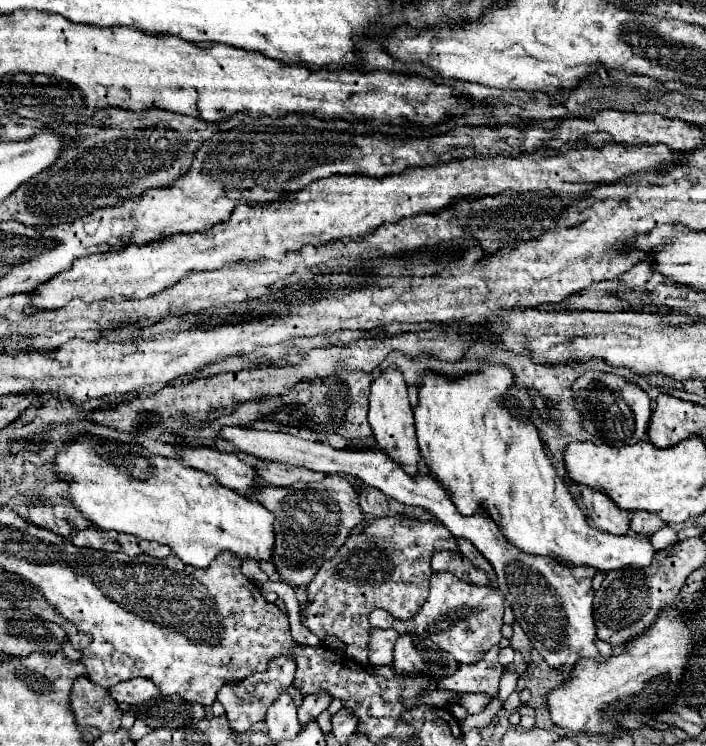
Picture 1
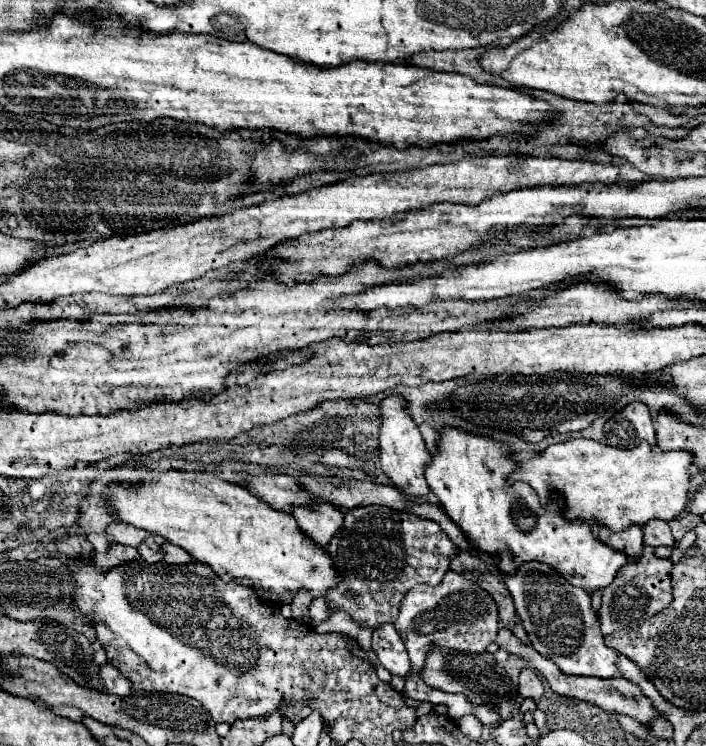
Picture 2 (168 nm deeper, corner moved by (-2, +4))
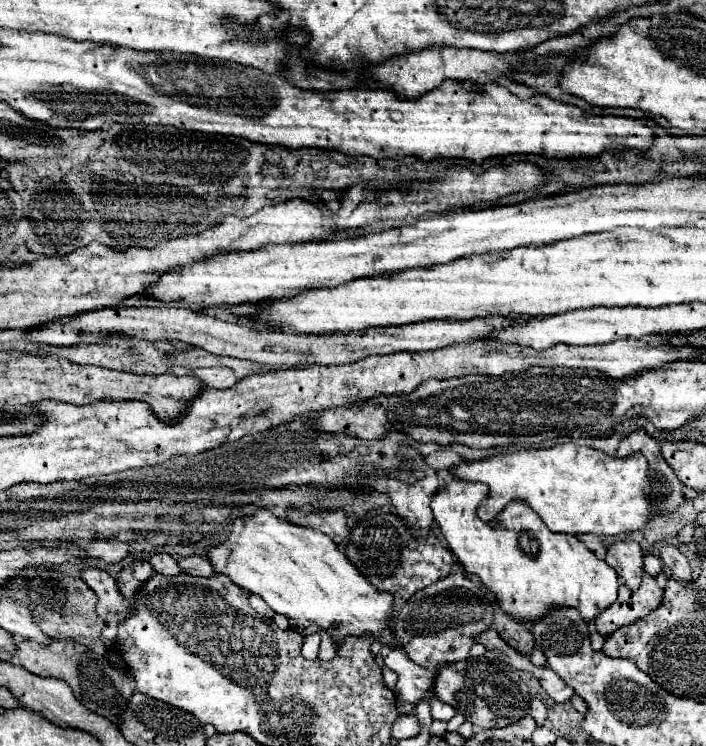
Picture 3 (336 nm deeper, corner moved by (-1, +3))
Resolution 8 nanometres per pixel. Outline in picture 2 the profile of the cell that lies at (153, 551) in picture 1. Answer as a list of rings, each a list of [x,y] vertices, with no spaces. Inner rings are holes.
[[[162,544],[160,550],[164,554],[164,562],[168,562],[168,564],[186,564],[186,562],[192,562],[192,556],[188,556],[188,552],[184,552],[180,546]]]

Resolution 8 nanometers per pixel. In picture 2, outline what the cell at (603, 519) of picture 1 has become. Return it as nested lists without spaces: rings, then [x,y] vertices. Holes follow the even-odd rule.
[[[598,524],[598,538],[608,546],[626,552],[632,558],[638,558],[642,554],[642,528],[638,524],[632,524],[620,532],[612,532],[610,528]]]

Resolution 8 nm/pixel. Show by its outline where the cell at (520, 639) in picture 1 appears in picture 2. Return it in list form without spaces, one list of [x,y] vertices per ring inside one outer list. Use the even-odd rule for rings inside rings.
[[[524,668],[520,672],[520,688],[518,688],[520,696],[522,698],[534,698],[536,702],[542,698],[544,694],[544,686],[542,686],[542,680],[538,678],[536,672],[532,672],[530,668]]]

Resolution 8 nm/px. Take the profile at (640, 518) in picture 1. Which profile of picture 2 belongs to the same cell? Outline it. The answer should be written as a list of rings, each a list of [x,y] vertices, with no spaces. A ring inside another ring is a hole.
[[[650,520],[642,526],[642,532],[644,532],[644,542],[650,544],[650,546],[672,546],[674,544],[674,536],[670,532],[670,526],[668,522],[664,520]]]

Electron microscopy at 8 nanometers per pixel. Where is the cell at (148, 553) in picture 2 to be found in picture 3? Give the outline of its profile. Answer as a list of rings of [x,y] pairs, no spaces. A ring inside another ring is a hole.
[[[159,553],[159,555],[153,555],[151,559],[149,559],[149,563],[153,565],[153,569],[157,571],[157,573],[161,573],[161,575],[179,575],[179,573],[183,573],[181,571],[181,567],[177,565],[177,561],[171,557],[171,555],[167,555],[167,553]]]

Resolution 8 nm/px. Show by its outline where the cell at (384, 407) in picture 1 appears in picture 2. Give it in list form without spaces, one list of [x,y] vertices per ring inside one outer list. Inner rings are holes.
[[[388,396],[380,402],[380,416],[382,416],[382,424],[380,424],[378,440],[380,440],[380,464],[384,474],[392,480],[394,486],[398,486],[412,500],[426,496],[430,488],[424,480],[424,466],[430,460],[430,452],[426,450],[422,434],[410,416],[408,402],[404,400],[404,396]]]

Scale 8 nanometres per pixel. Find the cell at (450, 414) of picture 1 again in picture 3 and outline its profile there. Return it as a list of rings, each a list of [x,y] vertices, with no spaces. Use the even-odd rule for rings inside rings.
[[[451,481],[433,497],[431,509],[449,551],[467,573],[481,579],[503,613],[521,623],[535,623],[551,609],[573,607],[581,613],[581,619],[589,623],[617,601],[617,573],[579,543],[577,537],[549,531],[537,513],[521,505],[521,501],[513,501],[513,505],[507,505],[503,513],[485,525],[477,521],[475,515],[477,503],[483,499],[485,485]]]

